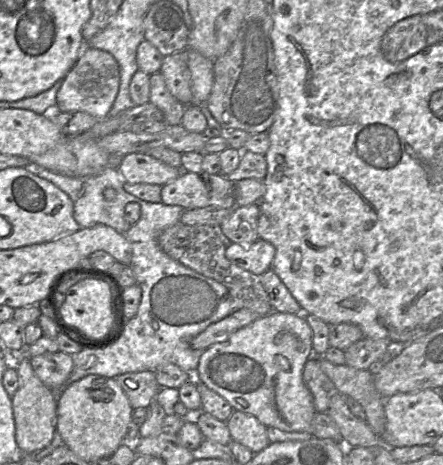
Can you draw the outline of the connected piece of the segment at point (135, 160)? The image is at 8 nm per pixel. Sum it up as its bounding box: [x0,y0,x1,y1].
[117,152,182,186]

